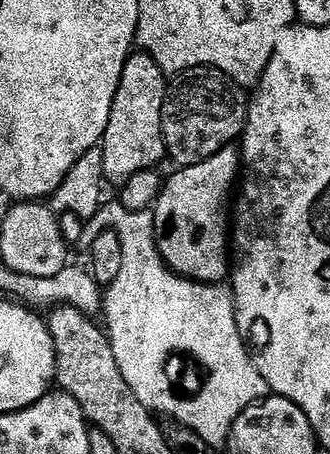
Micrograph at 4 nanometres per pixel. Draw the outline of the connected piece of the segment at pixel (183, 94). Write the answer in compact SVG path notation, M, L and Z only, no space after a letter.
M196 69L176 78L170 84L167 99L163 103L163 140L167 146L170 162L175 162L176 168L197 165L213 157L218 151L232 146L247 128L248 106L249 99L244 88L232 83L230 78L224 77L214 69Z

